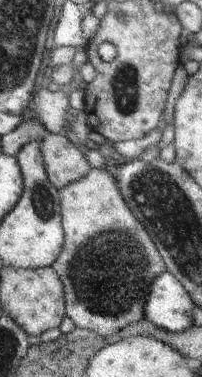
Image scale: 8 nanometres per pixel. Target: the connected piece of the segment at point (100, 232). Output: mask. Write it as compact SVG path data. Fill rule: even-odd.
M103 167L101 168L91 168L82 179L74 181L66 187L59 190L60 200L61 200L61 217L62 217L62 228L64 229L64 245L62 247L62 252L58 255L58 259L54 261L51 266L60 281L62 281L62 286L64 289L65 296L65 314L71 317L78 328L85 328L91 331L96 331L98 335L103 337L114 335L128 323L136 323L140 319L144 319L144 299L148 295L148 289L150 289L150 283L154 277L158 277L158 273L164 273L166 271L166 265L162 257L158 254L156 247L152 239L148 237L146 229L143 227L143 223L140 223L136 219L136 215L130 211L130 207L126 205L126 201L122 199L122 193L120 193L120 187L118 187L118 181L106 171Z

